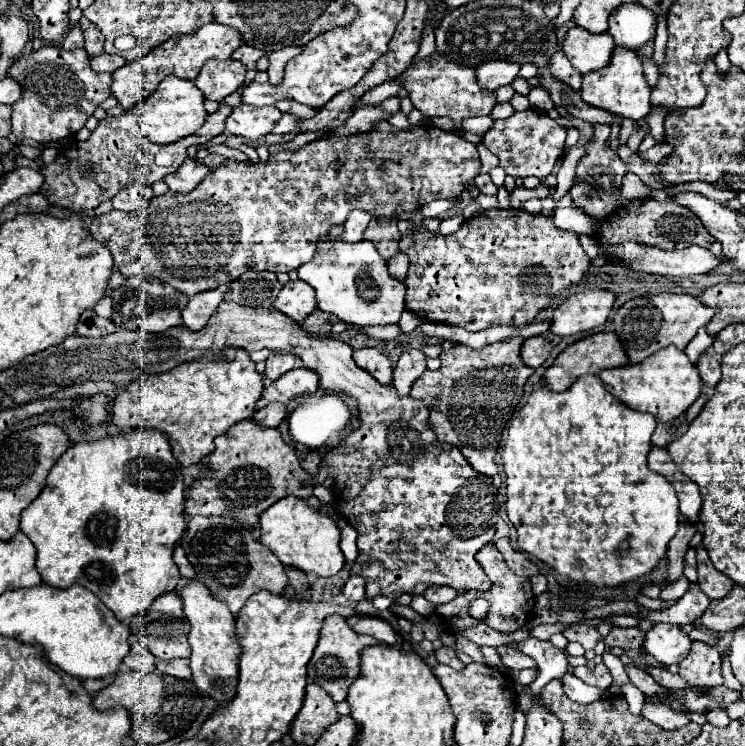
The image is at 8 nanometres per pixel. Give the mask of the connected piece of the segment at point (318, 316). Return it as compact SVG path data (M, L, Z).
M316 309L312 315L308 315L308 317L304 319L302 327L304 327L310 335L314 335L314 337L328 337L334 323L338 323L336 317L332 317L330 313L324 313L324 311L320 311L320 309Z

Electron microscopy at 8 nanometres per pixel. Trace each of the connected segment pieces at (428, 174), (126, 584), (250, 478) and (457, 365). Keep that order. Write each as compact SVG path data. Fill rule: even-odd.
M388 121L370 133L316 139L298 151L280 151L266 161L224 159L190 193L164 193L154 197L150 207L138 213L110 211L90 223L92 239L106 245L114 257L114 267L124 277L152 275L192 297L218 285L240 279L246 271L288 273L310 261L316 243L328 235L332 225L342 225L350 211L362 209L372 217L398 217L402 211L416 211L434 199L458 197L464 181L480 173L480 159L474 143L438 127L414 127L401 131Z
M132 429L128 433L116 433L112 437L104 437L104 439L98 439L98 441L90 441L90 443L86 441L86 443L72 445L50 469L48 479L46 479L46 487L42 489L42 493L22 511L20 529L32 539L32 543L36 547L36 569L42 575L44 583L54 585L58 589L66 589L72 583L80 583L82 587L90 589L110 611L114 611L114 615L120 621L130 619L130 617L146 611L158 595L164 595L164 593L176 589L176 585L178 585L180 573L178 573L176 563L172 561L172 553L174 553L178 539L182 537L182 533L186 529L186 521L184 521L184 479L182 479L182 473L180 473L180 463L172 455L166 433L160 431L160 429Z
M246 419L230 427L230 431L214 439L214 443L214 453L208 455L204 461L206 467L210 467L210 473L206 477L196 479L190 487L186 499L188 515L234 517L246 527L258 527L260 515L282 497L312 497L314 481L300 467L296 451L282 441L278 429L260 427L252 419Z
M506 337L482 349L470 349L456 343L452 349L440 353L440 369L424 371L410 391L410 397L428 405L428 423L438 443L458 447L472 469L486 477L494 477L498 473L494 457L500 447L502 431L522 399L524 383L534 373L534 369L524 365L520 359L522 343L524 337Z

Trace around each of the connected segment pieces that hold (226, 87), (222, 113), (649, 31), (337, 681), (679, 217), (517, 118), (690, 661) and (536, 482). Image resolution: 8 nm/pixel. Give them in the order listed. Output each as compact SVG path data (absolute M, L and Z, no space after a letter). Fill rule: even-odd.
M234 59L210 61L200 71L194 83L204 93L206 99L220 103L244 83L244 75L246 75L246 67L242 67L242 63Z
M220 105L218 113L206 117L202 131L198 131L200 135L190 135L190 139L182 139L182 143L172 143L170 147L144 143L140 149L138 149L138 141L132 141L122 133L122 119L106 117L92 131L88 141L72 143L72 147L66 147L66 151L62 151L54 163L44 165L40 169L42 175L46 177L40 193L44 193L52 205L62 209L70 209L70 211L96 209L102 201L110 201L122 187L128 187L134 181L154 183L178 171L178 167L188 159L186 149L190 145L204 145L212 137L224 133L226 129L224 123L230 113L232 113L230 105Z
M640 3L618 7L610 15L610 35L624 49L640 49L656 37L656 15Z
M328 615L320 633L318 647L308 663L308 677L312 683L320 685L326 689L326 693L338 703L344 701L348 695L348 687L360 673L360 651L368 645L378 643L376 639L370 639L366 635L358 635L356 631L350 629L346 619L342 615Z
M640 199L640 201L630 201L630 203L620 205L612 215L598 221L594 231L596 231L594 237L600 247L598 253L606 257L610 263L620 263L618 257L612 253L612 247L626 241L636 241L636 243L658 247L664 251L686 249L690 245L700 245L708 249L714 241L714 237L702 227L700 219L692 211L686 211L684 207L678 207L676 203L656 201L656 199Z
M516 111L508 119L498 119L494 129L490 129L482 143L500 159L500 167L506 171L506 175L526 179L526 177L538 177L544 179L552 173L552 169L558 165L558 161L564 155L564 139L566 129L560 127L554 119L550 119L542 111Z
M694 641L690 655L680 663L680 677L690 685L708 685L708 687L722 685L718 649L702 641Z
M598 375L580 377L564 393L550 391L548 387L536 389L530 395L530 399L526 401L526 405L520 409L520 415L516 415L516 419L509 426L508 439L506 439L506 445L502 449L502 465L504 465L504 473L506 473L506 497L508 497L506 511L508 511L508 519L512 521L512 525L518 531L518 545L526 553L536 555L540 561L554 567L560 575L576 579L576 581L590 581L590 583L600 585L600 587L614 587L614 585L620 585L624 581L630 581L630 579L636 579L636 577L650 573L658 565L658 561L664 557L668 541L676 535L678 525L680 525L678 497L676 497L674 487L662 475L650 471L646 465L648 453L652 449L650 437L652 437L654 429L656 429L656 417L654 415L634 411L634 409L622 405L614 395L610 395L606 391L606 387L602 385ZM566 409L570 409L570 411L574 409L574 415L568 413ZM624 541L628 543L628 549L622 549Z

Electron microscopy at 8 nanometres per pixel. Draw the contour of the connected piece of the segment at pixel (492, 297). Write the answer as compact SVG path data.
M522 209L486 211L464 221L462 227L448 237L420 229L420 233L400 239L400 251L410 259L408 277L404 281L406 307L422 321L458 325L470 333L484 331L494 325L522 327L532 323L558 291L580 283L590 267L590 259L580 247L578 235L558 231L552 217L532 215Z

